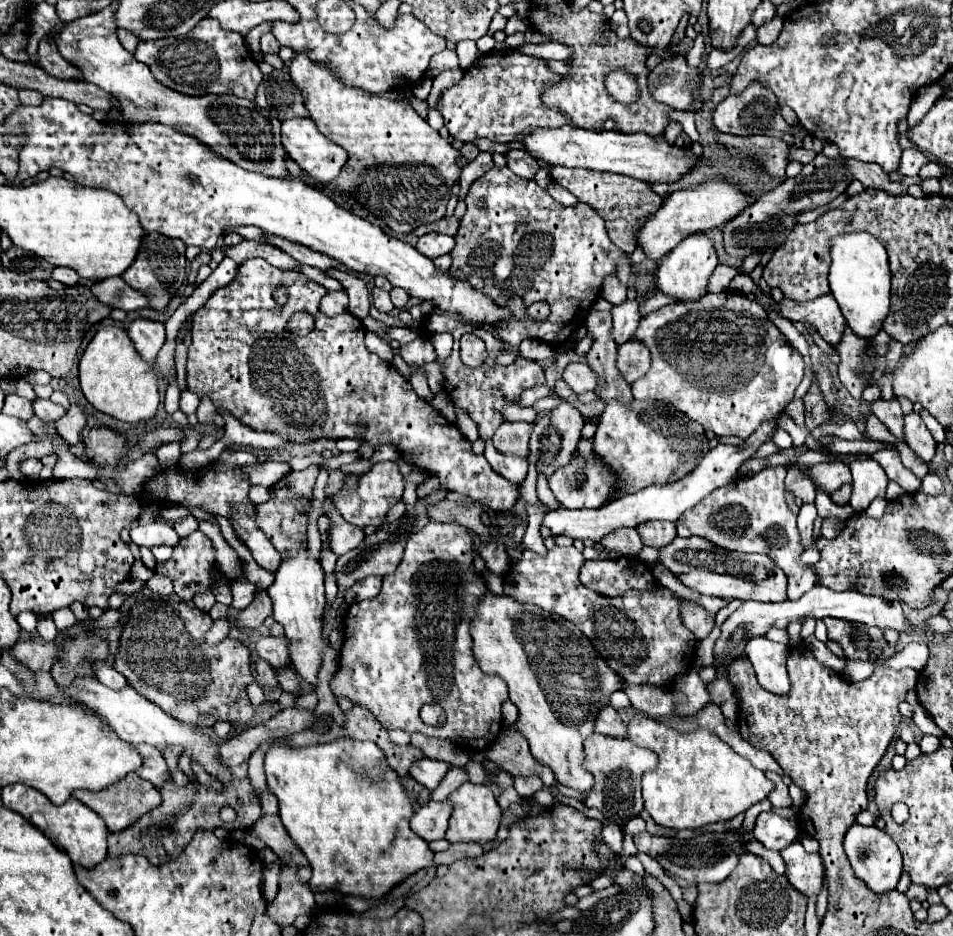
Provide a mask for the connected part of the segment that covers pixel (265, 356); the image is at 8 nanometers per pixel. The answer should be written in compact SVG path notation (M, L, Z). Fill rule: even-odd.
M264 259L244 261L238 267L234 281L218 289L208 303L194 313L192 343L186 365L188 389L198 397L212 399L218 409L228 411L242 421L242 425L254 431L278 433L280 437L288 437L292 443L310 443L316 439L356 439L360 437L356 427L364 425L368 429L368 435L362 437L364 441L372 447L394 445L408 465L434 473L442 489L468 495L496 513L510 511L518 501L518 487L494 473L486 457L472 451L472 443L458 431L458 427L448 423L428 401L422 401L414 393L408 379L404 379L390 363L366 349L364 327L358 317L350 313L338 317L322 315L318 311L322 295L326 295L326 289L302 273L280 271ZM278 285L284 285L290 295L284 307L278 307L272 297L272 291ZM298 311L306 311L314 317L316 335L298 337L286 331L288 319Z

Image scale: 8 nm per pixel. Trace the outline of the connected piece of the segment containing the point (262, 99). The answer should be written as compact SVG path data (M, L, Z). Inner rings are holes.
M272 71L258 87L258 107L274 113L280 121L294 117L308 117L302 91L292 83L288 71Z

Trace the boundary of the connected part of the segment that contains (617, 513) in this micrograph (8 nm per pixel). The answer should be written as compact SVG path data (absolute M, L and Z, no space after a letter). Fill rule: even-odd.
M772 417L772 419L764 421L760 425L760 429L754 431L742 445L738 445L738 447L734 447L734 445L718 445L716 449L712 449L700 461L700 465L692 473L688 473L686 477L682 477L676 483L646 487L646 489L642 489L638 493L624 495L620 499L608 501L606 505L602 505L602 509L594 509L594 511L592 509L580 509L580 511L558 509L558 511L550 511L544 517L542 525L546 525L552 531L552 535L566 535L566 537L572 537L572 539L582 539L582 541L586 541L586 539L600 541L610 531L620 529L620 527L636 527L640 523L654 521L654 519L660 519L660 521L678 521L678 517L684 511L692 509L708 493L712 493L714 489L730 483L736 477L740 465L744 461L748 461L758 451L758 447L770 437L770 433L776 429L776 425L778 425L778 417Z

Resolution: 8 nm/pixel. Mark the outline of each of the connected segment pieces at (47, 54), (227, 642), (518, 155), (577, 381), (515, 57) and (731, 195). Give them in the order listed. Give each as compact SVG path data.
M44 37L40 41L38 47L38 57L40 57L40 65L42 69L58 79L84 79L82 73L78 73L78 69L74 69L74 65L70 65L60 53L58 47L54 45L52 37Z
M164 599L136 603L124 625L114 667L128 679L130 687L156 703L164 713L170 713L170 717L178 717L178 721L198 727L212 727L216 721L248 725L254 719L254 707L246 695L246 687L254 681L250 649L236 639L224 639L214 647L206 645L204 633L212 623L214 621L208 613L186 603L172 603L172 607Z
M512 149L508 155L508 169L512 169L518 177L522 179L534 179L534 175L538 173L538 163L536 159L530 157L530 153L520 151L520 149Z
M570 363L570 365L564 369L562 379L566 381L566 385L568 385L576 395L586 393L586 391L594 391L596 385L598 385L596 375L592 373L592 369L590 369L586 363Z
M490 51L464 71L458 85L442 91L438 111L456 141L472 143L476 137L486 137L496 143L520 141L520 137L534 129L552 129L570 123L558 109L546 109L542 105L542 89L554 85L554 81L558 81L558 73L550 71L546 59L520 51Z
M722 179L706 181L696 189L674 191L670 197L664 199L662 207L656 213L646 217L646 221L642 223L642 227L636 233L636 243L646 253L648 259L660 261L664 255L668 255L688 235L720 227L722 223L740 215L746 207L748 207L746 205L746 193L738 191L732 183L722 181Z

